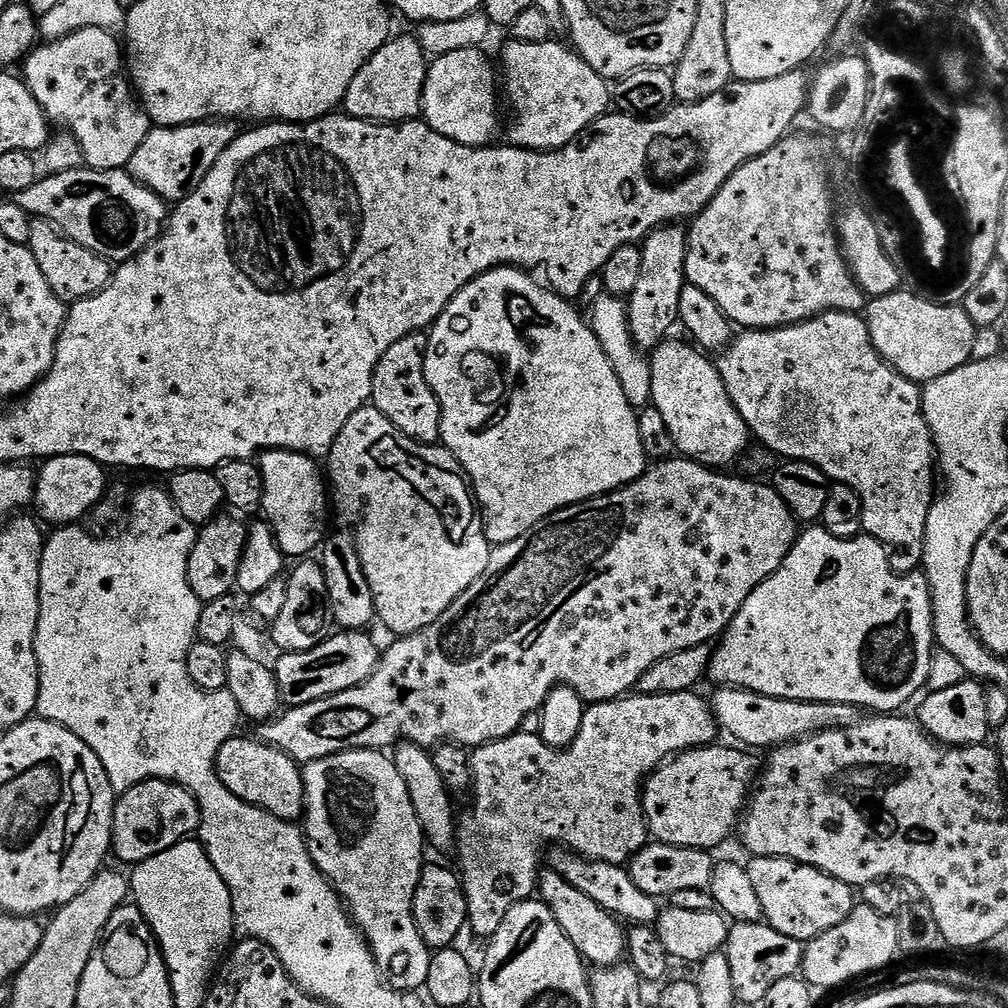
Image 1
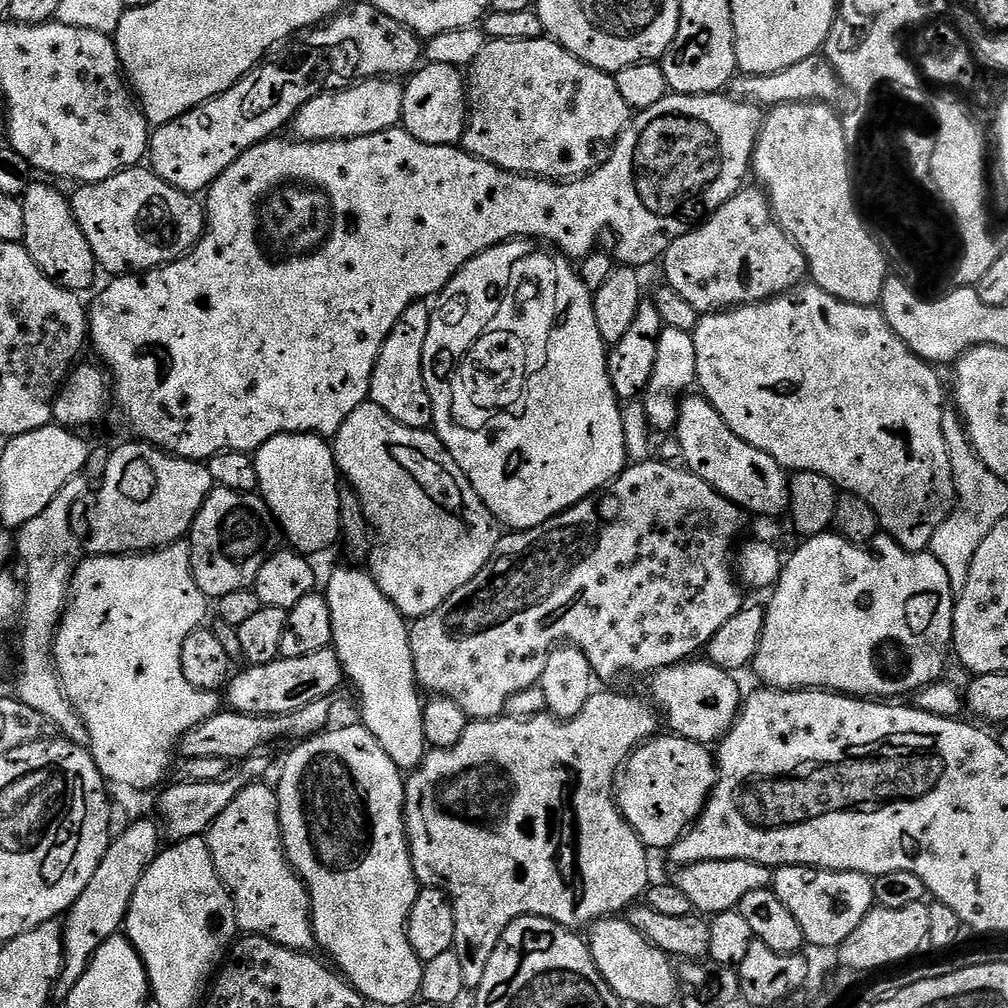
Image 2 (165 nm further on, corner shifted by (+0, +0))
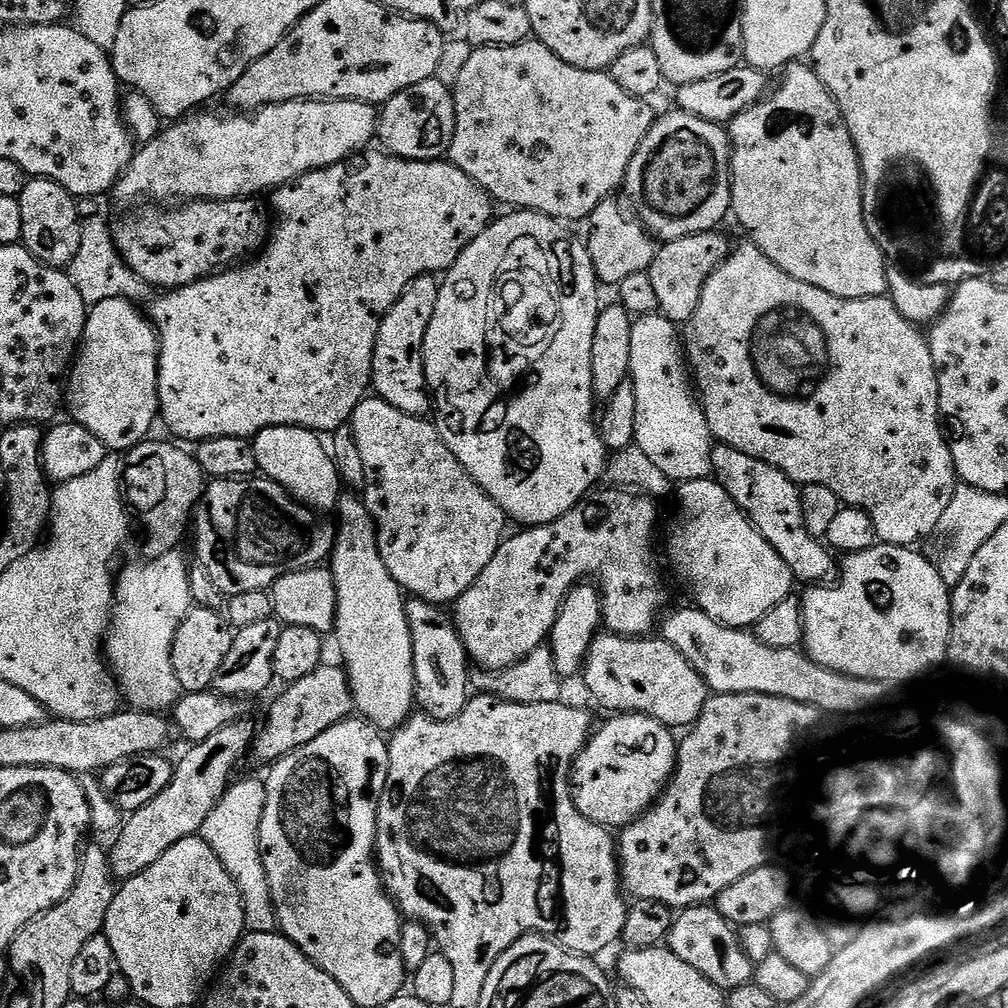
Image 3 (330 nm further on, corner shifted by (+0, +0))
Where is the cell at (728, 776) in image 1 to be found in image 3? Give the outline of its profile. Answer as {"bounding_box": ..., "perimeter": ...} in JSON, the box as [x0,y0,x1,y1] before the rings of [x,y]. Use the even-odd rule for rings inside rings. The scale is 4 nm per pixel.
{"bounding_box":[572,712,678,830],"perimeter":[[[640,712],[612,714],[588,737],[572,767],[572,797],[590,822],[623,830],[659,800],[676,773],[678,740],[673,729]]]}

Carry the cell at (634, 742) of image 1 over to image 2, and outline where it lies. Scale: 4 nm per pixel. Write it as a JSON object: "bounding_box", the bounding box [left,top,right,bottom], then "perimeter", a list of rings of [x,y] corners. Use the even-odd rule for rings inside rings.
{"bounding_box":[404,690,662,990],"perimeter":[[[596,690],[586,702],[586,706],[582,706],[580,713],[569,720],[559,721],[551,714],[541,714],[528,719],[516,719],[504,714],[494,720],[472,720],[466,734],[462,734],[462,738],[453,748],[431,749],[423,762],[411,769],[404,785],[404,829],[408,835],[410,858],[416,879],[423,887],[440,888],[452,899],[454,950],[458,954],[458,962],[462,962],[462,982],[465,989],[475,990],[480,987],[482,974],[486,974],[486,966],[490,962],[490,954],[494,954],[504,928],[510,926],[510,922],[514,922],[519,916],[541,916],[558,922],[564,928],[584,930],[597,920],[623,913],[647,893],[650,887],[649,849],[644,847],[636,831],[620,813],[614,795],[618,773],[628,763],[629,756],[641,744],[653,739],[662,728],[662,720],[657,709],[647,699],[644,700],[639,700],[636,696],[623,696],[620,692]]]}

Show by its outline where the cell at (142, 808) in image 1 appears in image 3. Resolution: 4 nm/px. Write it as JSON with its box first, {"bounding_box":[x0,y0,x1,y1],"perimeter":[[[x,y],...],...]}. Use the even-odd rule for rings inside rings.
{"bounding_box":[254,662,353,762],"perimeter":[[[329,662],[321,663],[314,674],[298,678],[298,682],[287,685],[284,693],[268,708],[264,728],[257,731],[254,741],[254,756],[267,762],[275,762],[289,756],[294,750],[305,748],[318,734],[326,734],[330,726],[340,724],[353,715],[352,688],[348,684],[348,673],[343,667],[336,668]]]}

